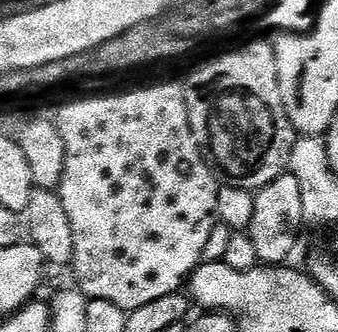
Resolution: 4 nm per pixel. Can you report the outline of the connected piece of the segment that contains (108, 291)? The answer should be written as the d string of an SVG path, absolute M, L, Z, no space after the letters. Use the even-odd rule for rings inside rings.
M147 86L144 90L131 90L128 94L111 94L108 98L83 98L80 102L71 102L68 106L63 106L59 110L59 115L53 118L56 126L61 132L61 140L65 140L65 172L63 178L59 181L59 189L57 191L61 204L65 204L65 213L69 215L69 225L73 228L73 260L71 266L75 270L75 278L78 289L87 295L88 299L96 298L97 300L109 300L113 304L117 304L117 308L128 312L142 308L144 304L153 304L153 300L161 300L161 296L169 296L170 294L178 294L184 289L185 283L190 279L197 267L204 261L203 253L207 250L207 245L211 242L211 237L215 234L215 226L217 227L217 196L219 195L220 183L215 182L217 179L216 171L213 169L212 163L209 161L208 155L197 144L197 136L193 136L193 128L189 124L189 112L187 111L187 100L182 89L179 90L175 86Z

